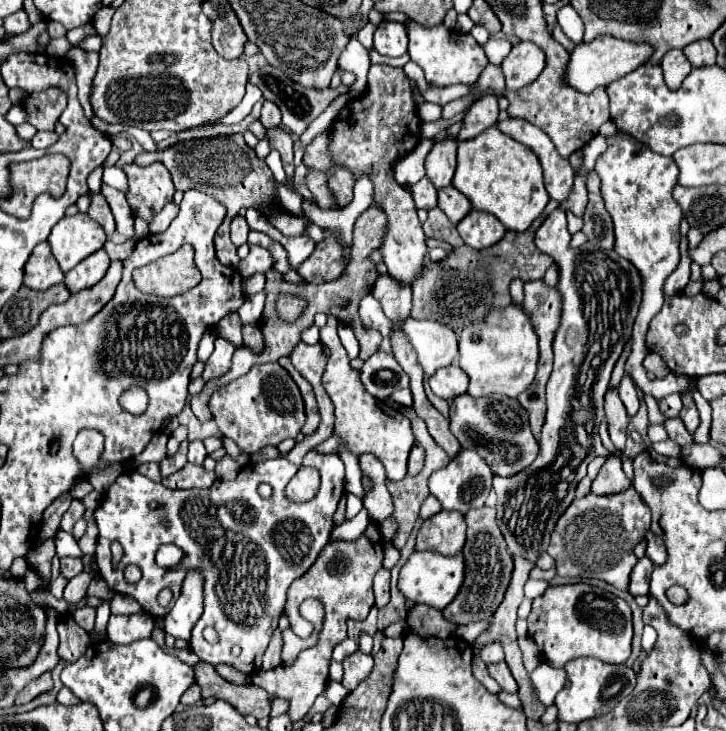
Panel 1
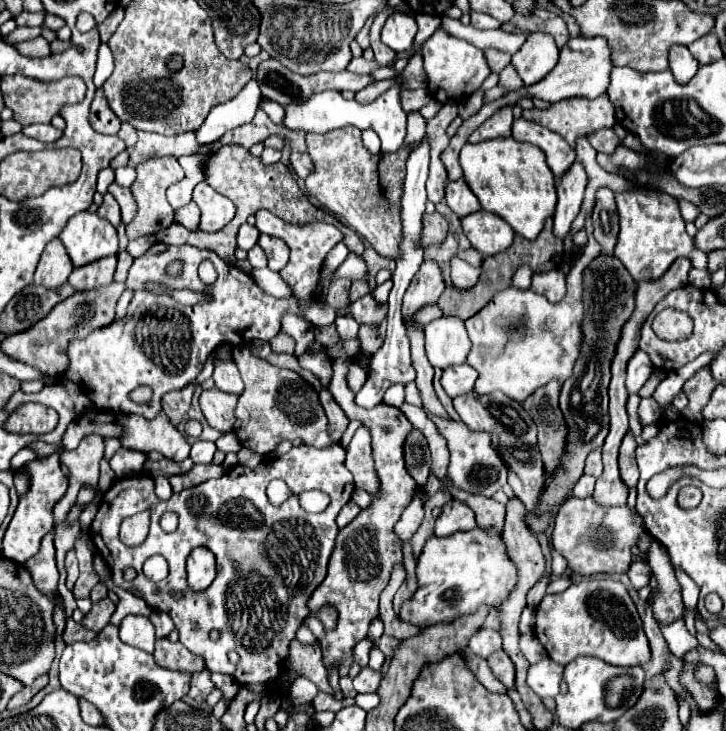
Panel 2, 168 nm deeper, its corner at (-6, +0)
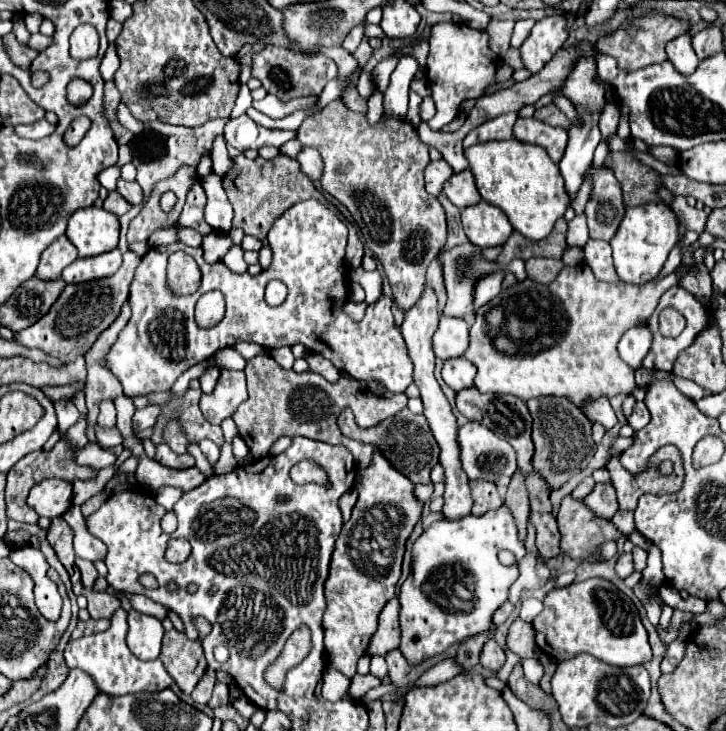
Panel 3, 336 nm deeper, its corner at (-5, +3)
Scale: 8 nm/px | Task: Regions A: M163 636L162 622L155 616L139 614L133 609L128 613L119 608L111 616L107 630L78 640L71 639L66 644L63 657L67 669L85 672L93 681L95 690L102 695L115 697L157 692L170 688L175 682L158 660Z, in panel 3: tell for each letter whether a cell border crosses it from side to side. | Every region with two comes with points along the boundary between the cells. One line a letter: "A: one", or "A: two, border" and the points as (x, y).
A: two, border (128, 613), (127, 633), (125, 636), (126, 645), (141, 659), (157, 659)

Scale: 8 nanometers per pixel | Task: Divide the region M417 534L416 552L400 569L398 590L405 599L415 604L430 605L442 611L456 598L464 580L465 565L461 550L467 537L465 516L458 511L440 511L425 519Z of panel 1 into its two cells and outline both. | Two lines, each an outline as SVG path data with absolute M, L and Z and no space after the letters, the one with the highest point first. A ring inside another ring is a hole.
M440 511L425 519L417 534L416 552L435 551L445 556L461 554L467 537L465 516L458 511Z
M435 551L413 552L400 569L398 590L405 599L415 604L430 605L442 611L456 598L464 580L464 567L464 559L461 554L445 556Z

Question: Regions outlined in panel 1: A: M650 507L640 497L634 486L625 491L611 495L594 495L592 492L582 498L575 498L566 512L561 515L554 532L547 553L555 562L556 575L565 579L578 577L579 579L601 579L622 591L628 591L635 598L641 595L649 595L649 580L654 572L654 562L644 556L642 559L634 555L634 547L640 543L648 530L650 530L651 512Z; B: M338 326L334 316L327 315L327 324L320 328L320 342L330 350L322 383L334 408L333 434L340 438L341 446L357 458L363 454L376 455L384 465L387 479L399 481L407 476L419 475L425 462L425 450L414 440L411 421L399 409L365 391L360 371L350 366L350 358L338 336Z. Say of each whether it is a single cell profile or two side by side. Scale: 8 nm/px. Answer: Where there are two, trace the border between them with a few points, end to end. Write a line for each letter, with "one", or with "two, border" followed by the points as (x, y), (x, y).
A: two, border (639, 560), (633, 565), (629, 573), (628, 590)
B: two, border (415, 442), (409, 450), (406, 462), (407, 475)

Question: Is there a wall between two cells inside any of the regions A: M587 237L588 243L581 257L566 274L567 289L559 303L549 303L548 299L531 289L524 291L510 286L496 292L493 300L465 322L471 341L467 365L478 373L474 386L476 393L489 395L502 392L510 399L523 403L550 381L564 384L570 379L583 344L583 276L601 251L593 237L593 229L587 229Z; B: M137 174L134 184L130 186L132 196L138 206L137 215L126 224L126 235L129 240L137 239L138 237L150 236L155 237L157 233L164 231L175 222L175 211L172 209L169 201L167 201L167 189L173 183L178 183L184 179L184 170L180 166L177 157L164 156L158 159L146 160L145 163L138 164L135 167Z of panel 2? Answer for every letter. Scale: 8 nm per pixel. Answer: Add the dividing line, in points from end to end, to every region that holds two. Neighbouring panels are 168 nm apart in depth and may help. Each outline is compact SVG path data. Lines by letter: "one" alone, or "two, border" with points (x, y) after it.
A: one
B: one

